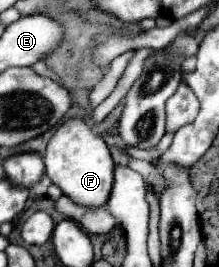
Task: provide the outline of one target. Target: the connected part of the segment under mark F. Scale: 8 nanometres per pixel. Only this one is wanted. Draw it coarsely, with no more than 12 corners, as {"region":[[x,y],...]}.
{"region":[[69,119],[45,173],[81,207],[107,207],[115,163],[103,137]]}

